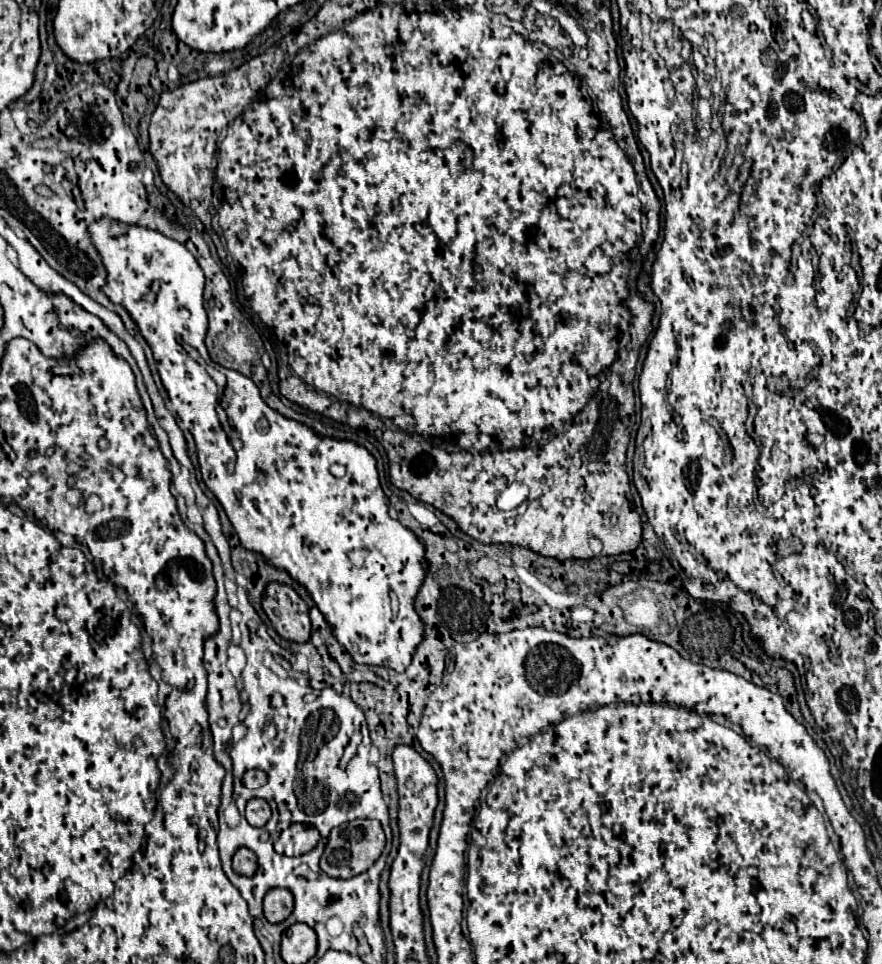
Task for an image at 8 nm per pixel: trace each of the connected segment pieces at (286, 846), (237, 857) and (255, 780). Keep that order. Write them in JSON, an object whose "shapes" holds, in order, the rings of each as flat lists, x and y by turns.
{"shapes":[[[292,824,282,832,282,844,276,842,276,850,290,856,300,856,310,852,320,842,320,832,308,824]],[[240,848,236,854,234,854,234,860,232,860,232,868,234,872,242,874,242,876,254,876,254,872,258,870,258,860,256,860,256,854,248,848]],[[248,770,244,774,244,784,248,788,260,788,266,784,266,780,268,780,268,774,264,770]]]}

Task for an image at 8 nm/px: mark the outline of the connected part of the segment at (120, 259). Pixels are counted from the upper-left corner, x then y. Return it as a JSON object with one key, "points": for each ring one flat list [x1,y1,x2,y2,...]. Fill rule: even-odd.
{"points":[[104,218,90,226,92,242,102,256,104,268,108,270,108,284,104,286,104,294,130,312,138,330,150,344,162,384,178,418,186,424,190,422,190,432,198,448,202,480,224,506,226,516,232,522,242,546,260,552,276,568,286,570,294,580,308,588,316,606,332,624,334,636,348,650,354,662,386,666,394,668,396,672,404,672,412,660,416,646,424,638,424,624,414,612,414,598,426,576,424,546,408,528,390,518,388,498,378,482,376,460,366,448,354,442,320,438,308,426,280,416,260,398,256,384,248,376,236,370,228,370,226,398,230,394,230,424,242,440,242,448,236,452,216,412,216,382,208,376,204,366,200,366,182,346,182,340,204,340,208,328,208,316,202,298,204,274,198,262,182,244,166,238,156,230,148,230,142,226,124,226,126,232,122,236,114,236,112,224,112,220],[230,462,234,462,232,474,226,468,226,464],[330,464,344,464,348,468,348,474,342,480,334,478,328,472],[352,550,366,550,366,560,358,570,354,570,354,564,348,558,348,552],[390,592,396,594,398,608,392,608]]}

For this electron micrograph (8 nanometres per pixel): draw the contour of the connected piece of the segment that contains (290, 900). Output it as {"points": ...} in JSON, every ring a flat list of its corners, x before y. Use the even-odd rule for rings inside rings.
{"points":[[272,888,264,896,264,916,272,924,286,920,292,914,292,908,294,908,294,896,286,888]]}

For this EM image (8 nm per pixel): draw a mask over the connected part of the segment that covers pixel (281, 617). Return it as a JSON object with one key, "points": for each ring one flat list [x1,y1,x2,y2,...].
{"points":[[268,582,262,594,262,608,282,638,292,642,310,638,308,606,292,586]]}

